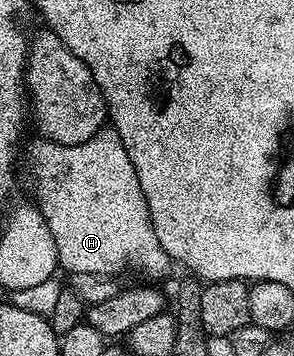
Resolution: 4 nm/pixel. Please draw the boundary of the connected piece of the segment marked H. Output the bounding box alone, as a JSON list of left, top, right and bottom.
[31,125,173,277]

